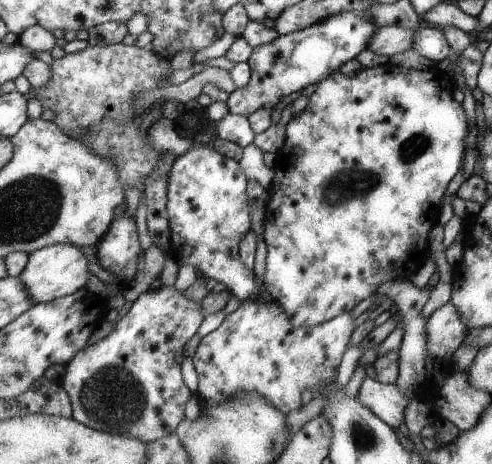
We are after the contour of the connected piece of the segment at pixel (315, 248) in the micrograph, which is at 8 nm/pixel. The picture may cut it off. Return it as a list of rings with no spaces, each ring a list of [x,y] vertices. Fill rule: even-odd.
[[[388,61],[387,63],[380,66],[373,67],[362,67],[354,76],[347,76],[341,74],[340,71],[336,71],[336,74],[331,74],[328,78],[321,80],[318,83],[317,90],[311,95],[310,102],[308,106],[302,111],[299,112],[298,116],[292,116],[287,124],[287,129],[285,130],[285,143],[282,146],[279,156],[280,162],[282,162],[283,166],[280,164],[277,169],[274,171],[274,178],[272,182],[272,196],[268,198],[268,202],[264,208],[265,217],[263,219],[264,222],[264,233],[263,239],[267,244],[267,265],[265,276],[263,277],[263,283],[267,286],[268,292],[271,294],[271,298],[274,299],[283,309],[284,312],[290,317],[291,323],[295,327],[303,326],[312,328],[317,324],[322,324],[323,322],[329,321],[342,313],[350,313],[352,308],[356,306],[361,300],[368,298],[370,295],[374,295],[378,287],[386,281],[391,280],[404,280],[404,278],[410,278],[412,276],[412,272],[416,272],[418,270],[418,266],[420,264],[424,264],[426,262],[426,258],[428,258],[428,234],[430,234],[430,230],[432,230],[432,226],[438,222],[438,208],[440,208],[440,202],[442,202],[442,198],[444,197],[444,192],[446,192],[446,186],[448,186],[448,182],[460,172],[460,168],[463,167],[462,160],[464,160],[464,150],[466,150],[466,138],[464,138],[464,134],[468,132],[468,118],[464,116],[464,108],[462,108],[462,102],[458,104],[456,102],[456,97],[458,96],[457,81],[452,78],[450,72],[444,72],[442,70],[438,70],[436,67],[429,68],[427,70],[415,70],[408,69],[402,66],[393,64]]]

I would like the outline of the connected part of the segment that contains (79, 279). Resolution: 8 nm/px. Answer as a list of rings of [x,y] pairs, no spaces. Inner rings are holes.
[[[56,243],[34,251],[28,257],[24,270],[18,274],[20,281],[27,286],[31,299],[36,303],[47,303],[76,292],[86,284],[90,270],[88,260],[78,245]]]

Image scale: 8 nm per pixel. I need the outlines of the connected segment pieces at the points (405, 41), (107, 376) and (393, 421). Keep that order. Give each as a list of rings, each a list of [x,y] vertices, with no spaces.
[[[396,25],[380,27],[376,36],[372,38],[369,49],[376,54],[384,54],[388,57],[404,52],[414,48],[416,31],[417,29],[403,29]]]
[[[174,286],[145,290],[118,321],[113,332],[98,343],[83,348],[65,365],[65,374],[60,382],[71,397],[74,408],[72,418],[91,429],[134,437],[148,444],[174,433],[180,421],[184,420],[184,408],[190,398],[190,390],[180,372],[182,358],[185,358],[182,350],[184,344],[198,332],[202,320],[204,312],[201,302],[184,296]]]
[[[368,375],[364,377],[355,399],[379,416],[380,420],[396,428],[404,423],[404,410],[411,401],[395,384],[385,385]]]

